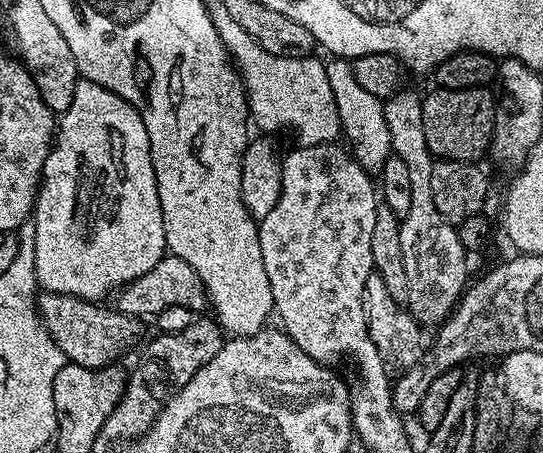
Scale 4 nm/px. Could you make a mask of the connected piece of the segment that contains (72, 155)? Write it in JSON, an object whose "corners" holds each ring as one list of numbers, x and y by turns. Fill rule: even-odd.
{"corners":[[84,78,78,79,75,86,75,98,71,106,59,120,55,139,47,154,47,162,41,171,41,183,37,190,37,203,31,213,31,223,35,226,35,270,37,283,46,292,58,292,74,296,80,300,104,301,104,296,116,293,124,284,130,284,135,278,147,274,155,262,167,255,165,247,165,231,163,230,163,210,159,202,159,190,155,182,155,166,151,162,151,142,147,138,147,126,143,126,143,118,119,94,99,86]]}

